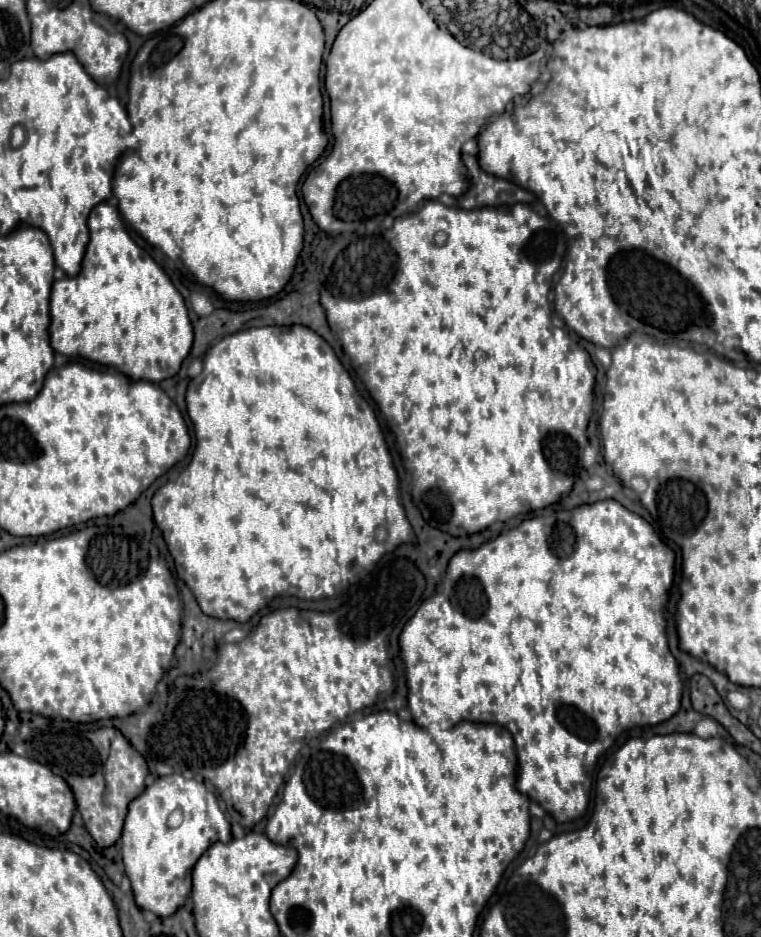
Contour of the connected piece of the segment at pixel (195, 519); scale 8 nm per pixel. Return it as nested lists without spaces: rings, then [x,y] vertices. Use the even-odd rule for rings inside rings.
[[[263,326],[263,328],[247,328],[247,330],[239,330],[235,334],[229,334],[229,336],[223,336],[215,346],[211,346],[207,350],[207,354],[203,356],[203,372],[193,378],[187,386],[187,394],[185,394],[185,402],[187,402],[187,414],[193,422],[193,430],[195,430],[195,452],[193,452],[193,458],[191,462],[183,468],[183,472],[177,476],[175,482],[167,482],[165,486],[161,486],[153,498],[151,498],[151,508],[153,508],[153,518],[155,518],[155,524],[159,526],[159,530],[163,532],[163,538],[167,542],[167,548],[175,560],[175,570],[177,570],[177,576],[189,586],[189,590],[193,592],[193,596],[197,598],[201,610],[207,614],[207,616],[213,616],[213,618],[229,618],[229,620],[237,620],[237,622],[247,622],[251,618],[251,614],[259,612],[269,600],[273,600],[275,596],[279,594],[289,594],[289,596],[297,596],[297,598],[305,598],[305,600],[319,600],[319,598],[325,598],[325,596],[335,596],[339,594],[341,590],[345,590],[349,584],[355,584],[361,580],[361,572],[363,568],[373,568],[373,564],[379,560],[379,556],[383,556],[385,552],[391,552],[393,548],[397,548],[397,544],[401,542],[413,542],[415,536],[413,536],[413,530],[411,530],[411,524],[405,516],[405,510],[403,506],[399,504],[399,482],[397,482],[397,474],[395,474],[395,468],[393,468],[393,462],[391,462],[391,454],[387,450],[387,444],[385,444],[385,438],[381,434],[381,428],[377,424],[377,418],[375,418],[375,412],[373,408],[367,404],[367,400],[363,400],[361,396],[355,394],[355,384],[349,376],[349,372],[341,366],[339,358],[335,356],[333,348],[317,334],[313,332],[311,328],[307,326]],[[385,530],[387,536],[381,540],[379,532]]]

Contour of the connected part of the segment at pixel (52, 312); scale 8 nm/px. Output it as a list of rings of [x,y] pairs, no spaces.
[[[107,202],[97,204],[89,214],[89,244],[79,274],[53,282],[49,306],[49,340],[55,352],[69,358],[87,358],[91,362],[115,366],[133,380],[161,382],[175,374],[193,344],[193,326],[183,296],[177,292],[163,268],[139,248],[125,230],[119,210]]]

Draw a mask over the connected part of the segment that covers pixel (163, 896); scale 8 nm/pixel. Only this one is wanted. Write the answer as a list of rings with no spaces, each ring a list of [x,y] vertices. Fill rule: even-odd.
[[[181,774],[159,776],[151,786],[147,786],[135,800],[129,804],[129,814],[125,818],[123,834],[121,834],[121,854],[125,864],[125,874],[131,880],[131,888],[135,894],[135,902],[141,910],[149,910],[155,916],[171,916],[177,906],[181,906],[191,892],[191,870],[199,860],[201,852],[209,848],[213,842],[231,840],[231,826],[221,812],[217,798],[199,782],[185,780]],[[183,808],[183,824],[177,828],[167,826],[167,816],[175,810]]]

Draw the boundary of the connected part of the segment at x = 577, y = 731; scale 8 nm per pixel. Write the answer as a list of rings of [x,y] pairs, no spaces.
[[[599,500],[593,504],[583,504],[565,512],[563,516],[533,516],[525,518],[517,528],[507,534],[499,534],[483,542],[475,550],[459,550],[447,566],[445,578],[441,582],[441,590],[427,598],[417,614],[405,624],[399,634],[401,660],[405,664],[407,676],[407,706],[413,714],[413,720],[421,728],[453,728],[461,720],[471,722],[493,722],[509,728],[515,750],[517,750],[517,790],[539,802],[557,822],[567,822],[579,818],[589,804],[589,792],[593,784],[593,772],[597,760],[615,744],[617,736],[633,726],[649,726],[659,724],[671,718],[681,704],[681,678],[679,666],[673,654],[669,652],[665,638],[665,594],[669,592],[675,576],[675,554],[661,538],[653,532],[653,528],[635,512],[629,512],[617,500]]]

